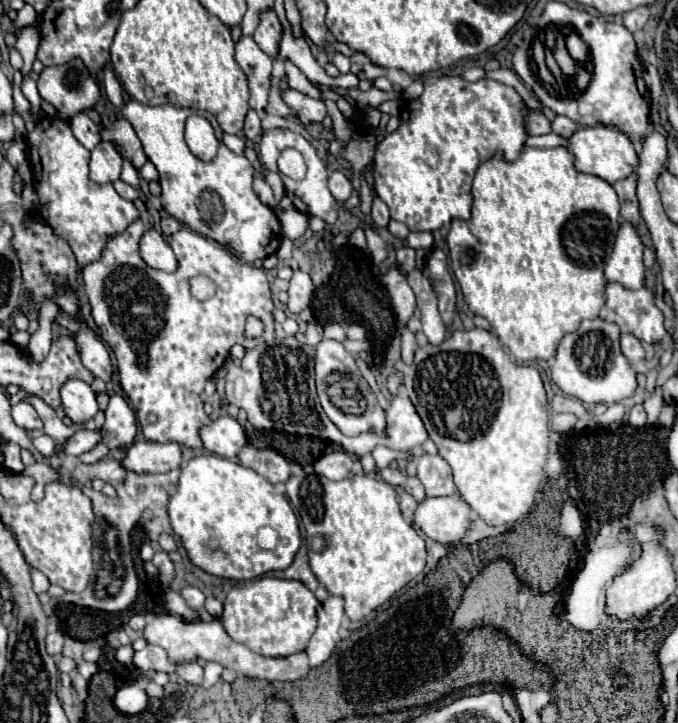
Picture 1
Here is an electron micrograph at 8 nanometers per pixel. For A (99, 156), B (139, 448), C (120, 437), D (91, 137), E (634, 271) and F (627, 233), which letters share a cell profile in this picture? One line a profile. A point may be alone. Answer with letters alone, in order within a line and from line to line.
A
B
C
D
E F

